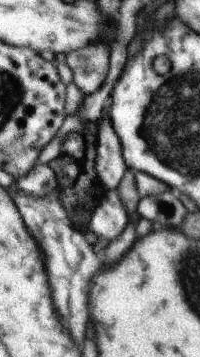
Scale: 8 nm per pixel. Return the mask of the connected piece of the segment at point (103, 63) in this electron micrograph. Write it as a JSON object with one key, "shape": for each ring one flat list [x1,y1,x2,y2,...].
{"shape":[[109,43,91,44,66,55,66,63,73,70,73,81,86,95,103,87,109,75]]}

